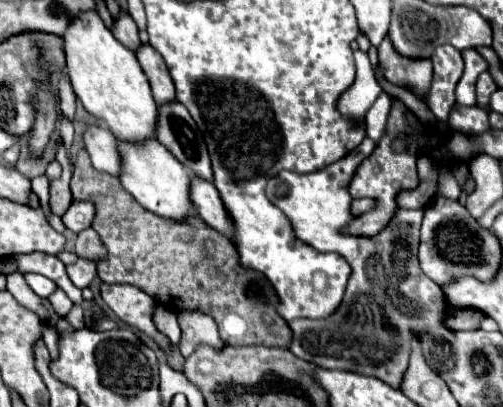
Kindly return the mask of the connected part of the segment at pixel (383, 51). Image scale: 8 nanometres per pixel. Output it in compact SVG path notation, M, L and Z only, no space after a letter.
M385 38L377 50L379 50L379 62L383 66L385 78L391 84L403 86L409 92L413 92L417 98L425 100L433 80L431 60L409 60L399 56L393 50L389 38Z

